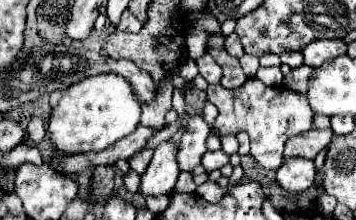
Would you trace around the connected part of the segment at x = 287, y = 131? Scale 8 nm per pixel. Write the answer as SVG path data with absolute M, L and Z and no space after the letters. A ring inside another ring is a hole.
M249 78L235 90L227 90L221 84L209 84L207 96L219 108L219 116L213 124L215 132L219 136L247 132L251 138L251 156L269 170L277 170L283 164L283 148L291 136L313 128L313 110L305 94L293 92L287 86L265 86L259 78Z

